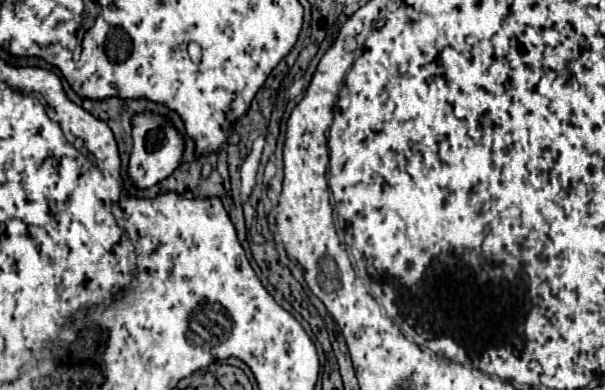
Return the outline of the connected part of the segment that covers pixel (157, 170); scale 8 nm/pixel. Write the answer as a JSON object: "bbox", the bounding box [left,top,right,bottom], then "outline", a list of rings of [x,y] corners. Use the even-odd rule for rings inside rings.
{"bbox":[128,114,183,188],"outline":[[[137,114],[131,120],[133,149],[128,163],[128,174],[131,182],[139,188],[149,188],[161,180],[165,180],[177,166],[183,154],[183,140],[175,132],[173,126],[169,126],[167,120],[153,118],[153,114]],[[139,134],[143,134],[139,138]],[[159,140],[163,140],[163,143]]]}

